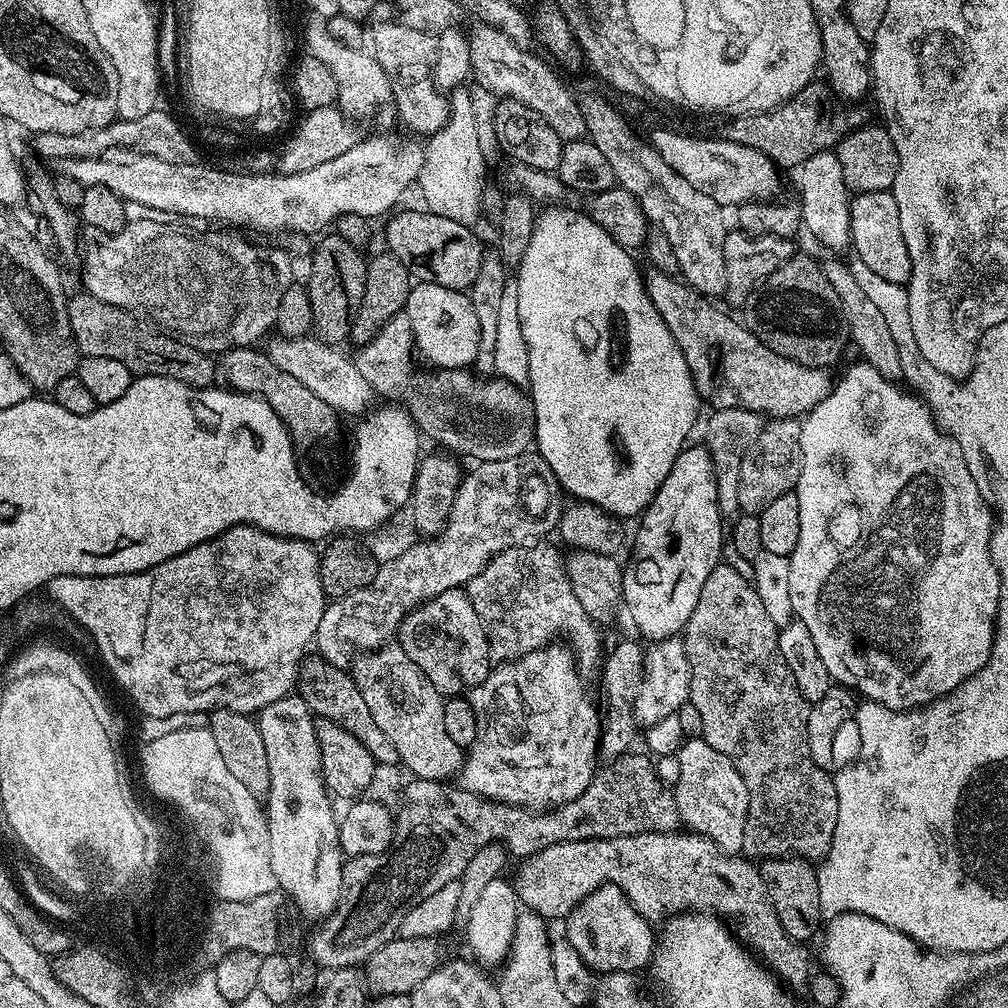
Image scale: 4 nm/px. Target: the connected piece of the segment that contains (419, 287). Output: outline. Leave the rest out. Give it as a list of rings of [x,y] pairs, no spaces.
[[[416,282],[408,295],[406,311],[410,318],[415,351],[419,355],[421,352],[432,363],[433,369],[468,368],[474,364],[478,351],[479,326],[467,291],[446,290],[446,286]]]

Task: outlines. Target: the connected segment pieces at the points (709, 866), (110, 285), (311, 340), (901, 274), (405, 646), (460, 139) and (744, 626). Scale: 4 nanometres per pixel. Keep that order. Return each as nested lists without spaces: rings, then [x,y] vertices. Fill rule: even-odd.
[[[691,831],[562,842],[546,846],[538,854],[521,859],[519,864],[514,879],[516,899],[527,911],[536,912],[545,921],[563,921],[582,898],[600,885],[616,884],[634,910],[649,922],[664,922],[689,909],[715,914],[731,922],[735,935],[789,989],[802,987],[812,976],[812,964],[804,949],[807,947],[790,939],[786,930],[782,930],[759,867],[743,855],[721,852],[715,842]]]
[[[136,218],[136,219],[133,219],[131,222],[125,224],[124,229],[122,229],[121,232],[113,232],[111,234],[105,235],[103,238],[92,238],[96,240],[90,241],[89,244],[85,246],[85,248],[83,245],[83,248],[82,248],[82,254],[84,250],[84,284],[83,284],[83,287],[94,298],[98,298],[99,300],[101,300],[102,302],[106,302],[110,306],[118,306],[122,310],[126,310],[127,312],[132,313],[132,315],[137,318],[143,318],[145,321],[147,321],[149,325],[155,326],[161,332],[167,332],[168,335],[173,336],[174,338],[178,338],[182,342],[186,342],[186,346],[194,346],[199,352],[207,352],[209,354],[221,354],[223,352],[228,351],[231,348],[236,348],[236,347],[251,348],[253,346],[259,345],[260,344],[258,343],[259,340],[262,339],[261,341],[263,341],[265,337],[267,337],[269,333],[271,333],[273,329],[275,329],[276,319],[278,318],[278,302],[282,302],[282,294],[284,293],[285,290],[287,290],[289,284],[293,283],[293,280],[294,280],[294,276],[292,276],[293,257],[289,255],[289,253],[285,251],[284,248],[283,250],[285,253],[280,248],[258,248],[256,246],[247,244],[247,242],[244,241],[242,237],[231,236],[231,234],[228,233],[231,231],[228,231],[228,230],[220,230],[224,232],[208,232],[205,234],[205,236],[199,236],[199,235],[202,235],[199,231],[189,230],[187,227],[184,227],[184,226],[183,228],[179,228],[179,226],[176,225],[179,223],[176,223],[176,222],[168,222],[172,224],[163,224],[163,222],[160,220],[163,220],[163,219],[155,218],[153,220],[145,220],[143,218]]]
[[[276,334],[267,341],[267,344],[267,356],[277,368],[286,370],[291,377],[298,378],[299,382],[302,382],[311,393],[318,395],[323,402],[328,402],[337,413],[356,412],[364,407],[367,409],[373,403],[371,400],[372,396],[374,397],[374,389],[370,386],[370,382],[366,382],[366,378],[358,374],[355,359],[348,357],[347,360],[340,353],[339,347],[326,344],[312,334],[302,338],[283,337]]]
[[[891,191],[861,192],[850,200],[851,251],[874,274],[886,278],[886,282],[907,285],[910,278],[910,250],[906,250],[906,238],[902,238],[902,222],[898,222],[898,202],[894,202]]]
[[[464,588],[446,590],[409,612],[400,623],[398,643],[402,650],[406,650],[406,654],[410,654],[410,662],[414,662],[418,666],[418,670],[422,670],[422,674],[426,674],[426,678],[430,678],[433,686],[445,697],[467,693],[469,689],[484,681],[490,671],[490,653],[486,630]]]
[[[461,86],[450,92],[450,115],[446,126],[433,136],[427,137],[424,144],[424,161],[418,181],[418,189],[424,195],[427,211],[437,212],[439,216],[454,218],[454,222],[475,225],[480,216],[480,199],[484,196],[484,144],[476,137],[476,128],[472,128],[472,107],[470,107],[470,91]]]
[[[721,562],[714,566],[714,570],[710,570],[710,578],[706,578],[706,583],[702,585],[702,595],[698,598],[698,606],[694,606],[694,614],[690,614],[690,622],[686,622],[682,633],[682,639],[686,646],[686,658],[692,667],[688,699],[698,709],[698,714],[702,717],[702,739],[710,746],[714,746],[714,750],[718,750],[718,754],[726,754],[726,758],[730,758],[730,762],[736,767],[738,774],[742,774],[742,778],[746,782],[748,813],[742,834],[743,855],[755,858],[760,862],[773,860],[775,856],[801,856],[803,860],[820,862],[830,850],[834,838],[834,826],[838,822],[836,781],[830,775],[829,769],[819,768],[810,754],[810,746],[808,745],[809,702],[798,690],[798,682],[794,682],[794,674],[788,665],[785,649],[778,646],[780,628],[766,614],[766,609],[762,606],[762,599],[756,593],[753,581],[745,573],[744,576],[738,569],[731,568],[727,562]]]

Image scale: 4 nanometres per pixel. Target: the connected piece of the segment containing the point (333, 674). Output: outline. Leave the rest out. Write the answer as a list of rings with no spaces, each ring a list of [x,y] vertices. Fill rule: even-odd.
[[[319,658],[305,659],[300,666],[298,694],[306,702],[306,706],[310,706],[313,716],[320,720],[334,722],[338,726],[342,726],[342,730],[350,730],[350,734],[354,734],[354,738],[358,738],[358,742],[362,742],[362,746],[366,746],[366,750],[370,750],[377,765],[384,766],[384,764],[392,763],[395,765],[397,763],[398,757],[394,746],[390,742],[390,738],[386,738],[386,734],[382,734],[378,722],[374,722],[370,709],[366,707],[366,702],[362,699],[362,690],[358,690],[351,671],[335,668],[330,662]]]

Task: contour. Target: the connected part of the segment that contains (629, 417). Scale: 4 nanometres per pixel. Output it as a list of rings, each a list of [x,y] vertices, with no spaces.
[[[549,207],[535,217],[530,244],[514,272],[514,283],[518,286],[518,322],[522,322],[522,338],[526,338],[526,350],[530,358],[526,388],[532,401],[534,448],[556,475],[561,489],[567,495],[568,492],[572,495],[573,501],[593,504],[617,518],[636,518],[648,507],[654,494],[658,494],[662,482],[666,482],[666,474],[670,474],[670,466],[674,466],[678,454],[689,443],[688,435],[700,416],[702,401],[696,393],[690,366],[686,366],[686,358],[682,350],[678,350],[678,342],[674,342],[674,334],[670,334],[666,322],[662,322],[662,314],[654,310],[654,302],[650,302],[642,268],[636,265],[632,257],[635,255],[623,248],[617,240],[610,238],[610,234],[606,234],[606,230],[602,230],[602,226],[598,226],[598,222],[594,222],[587,211],[580,210],[575,216],[570,209],[560,207]]]

